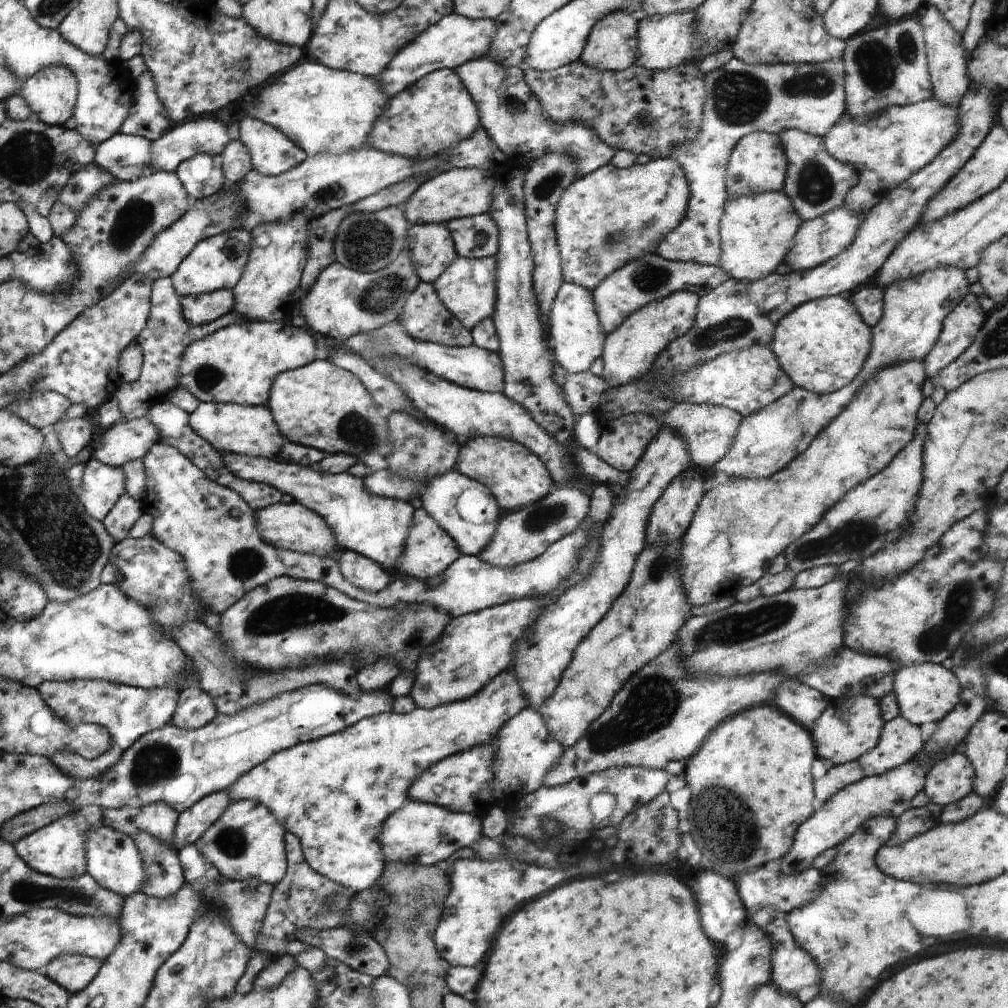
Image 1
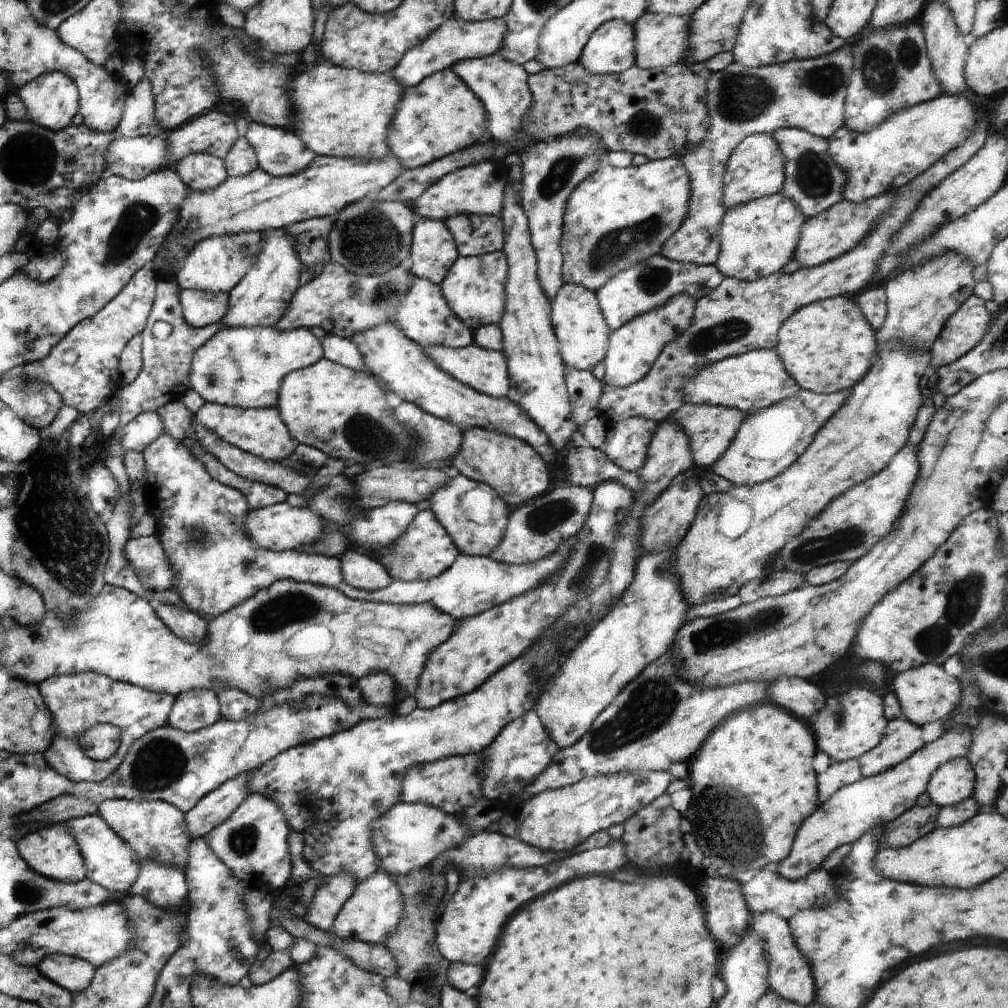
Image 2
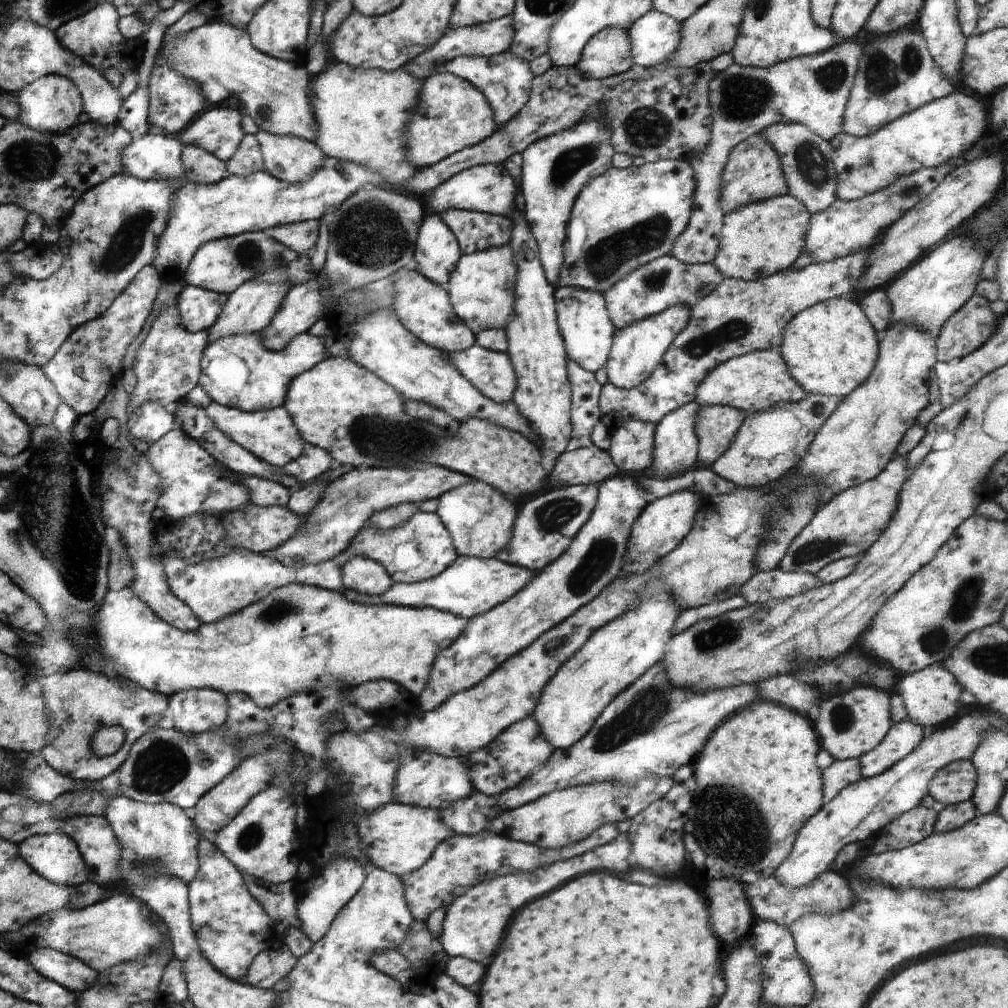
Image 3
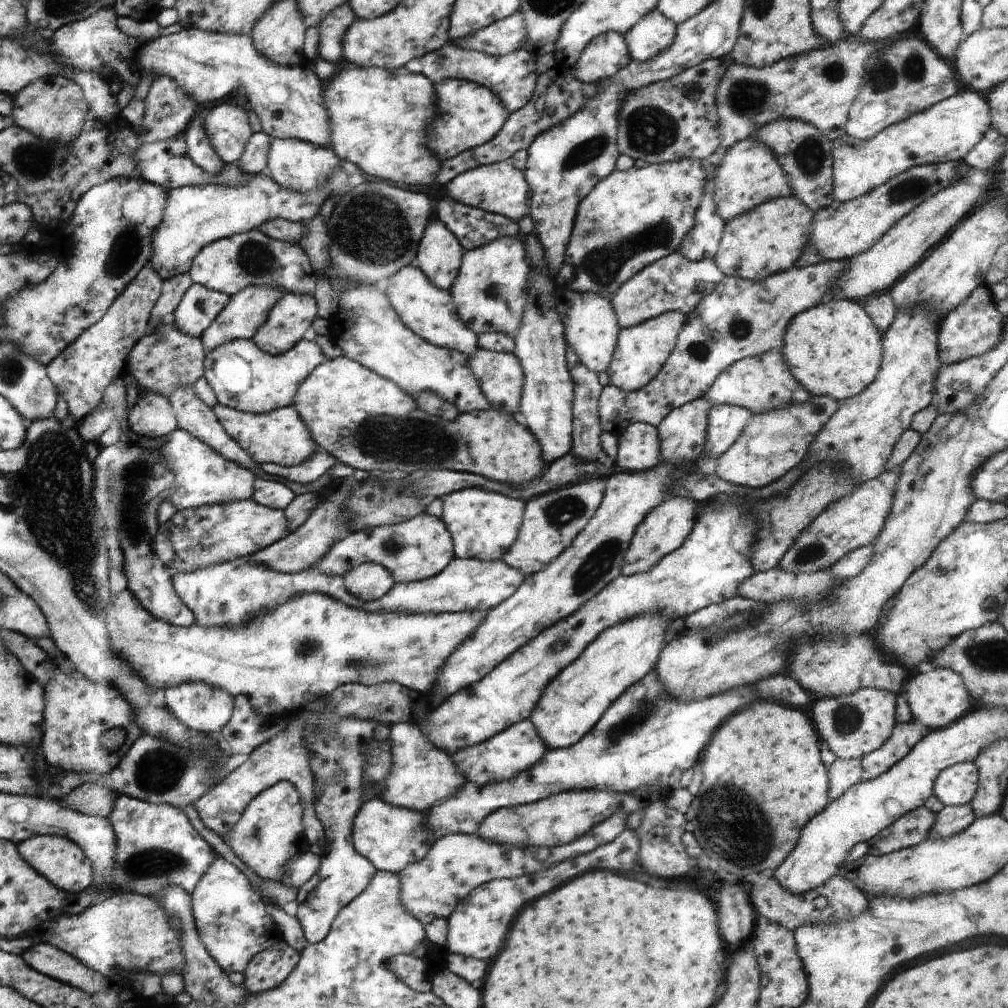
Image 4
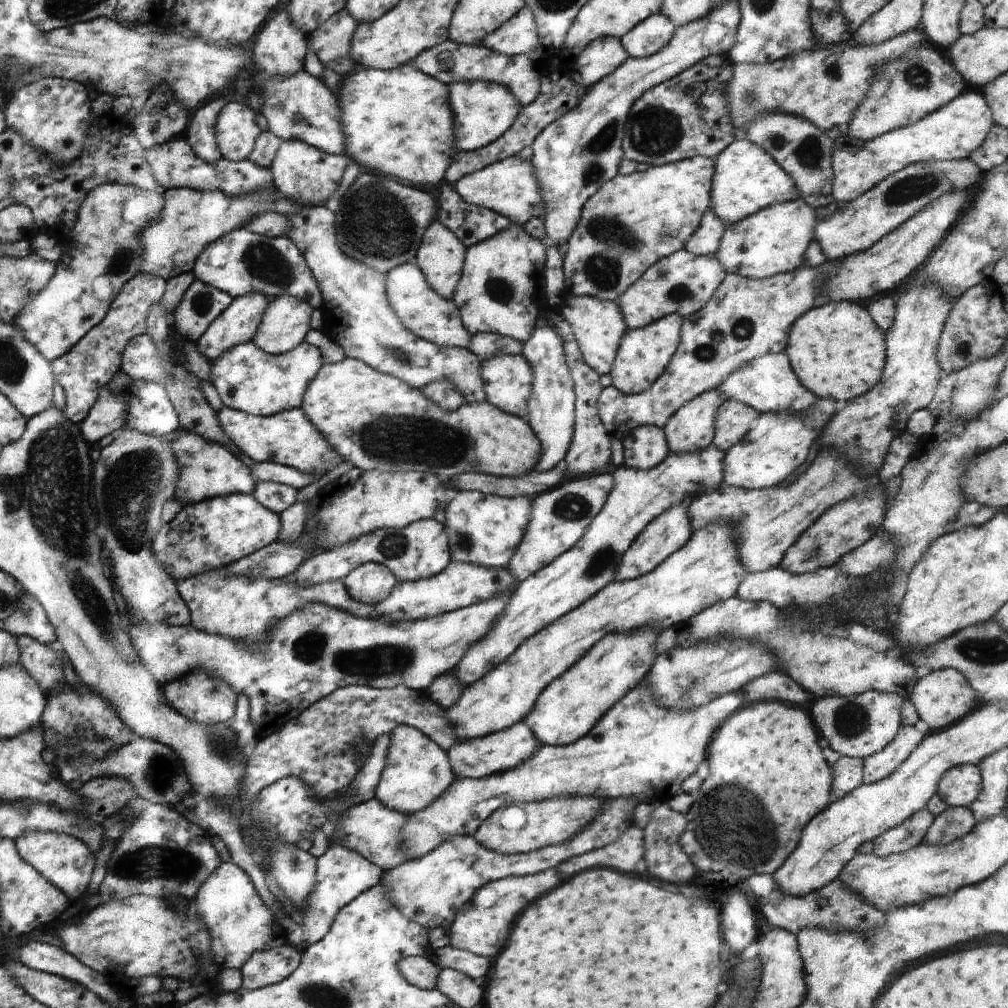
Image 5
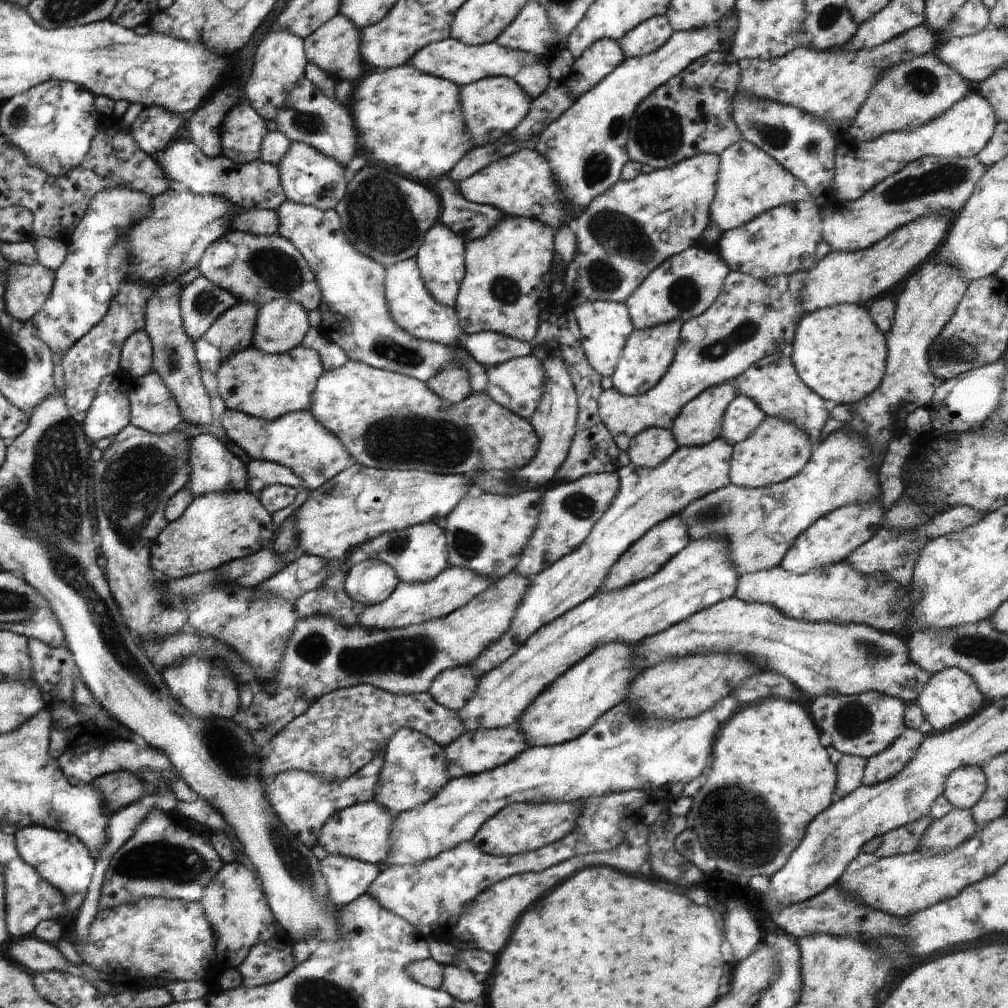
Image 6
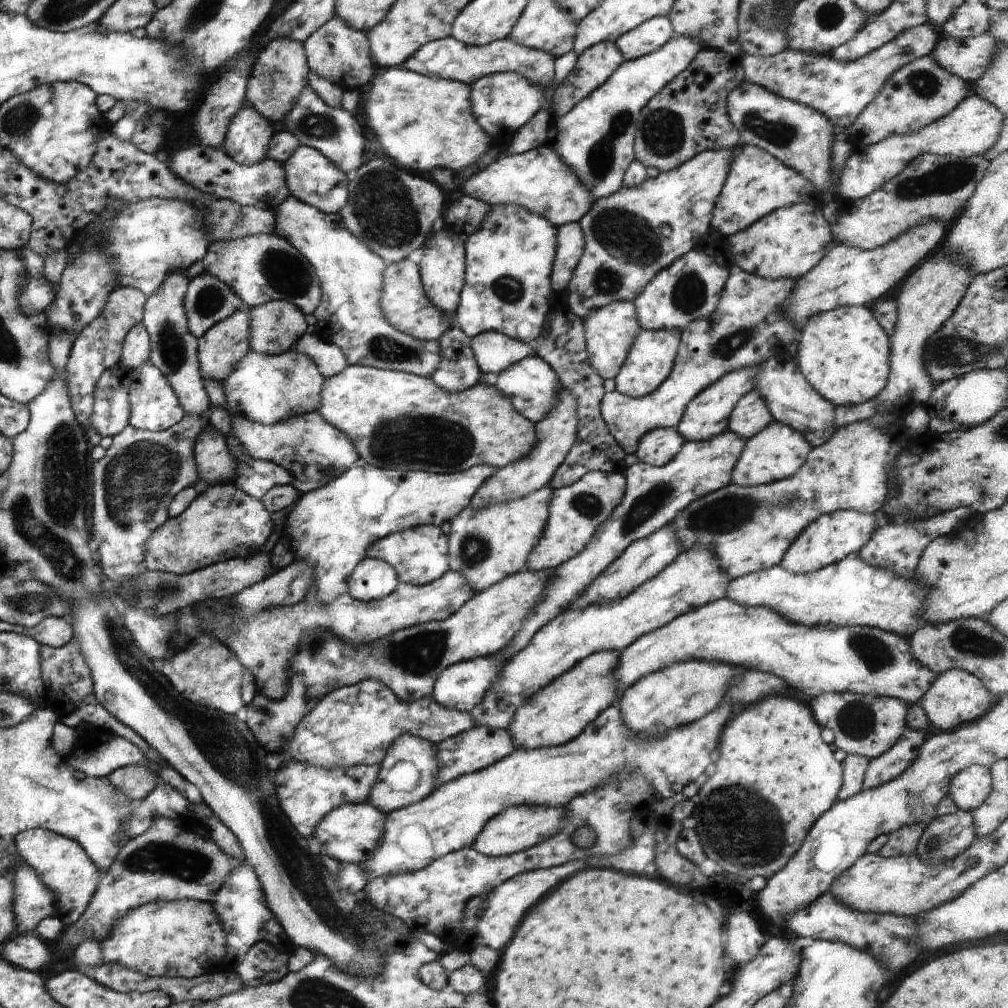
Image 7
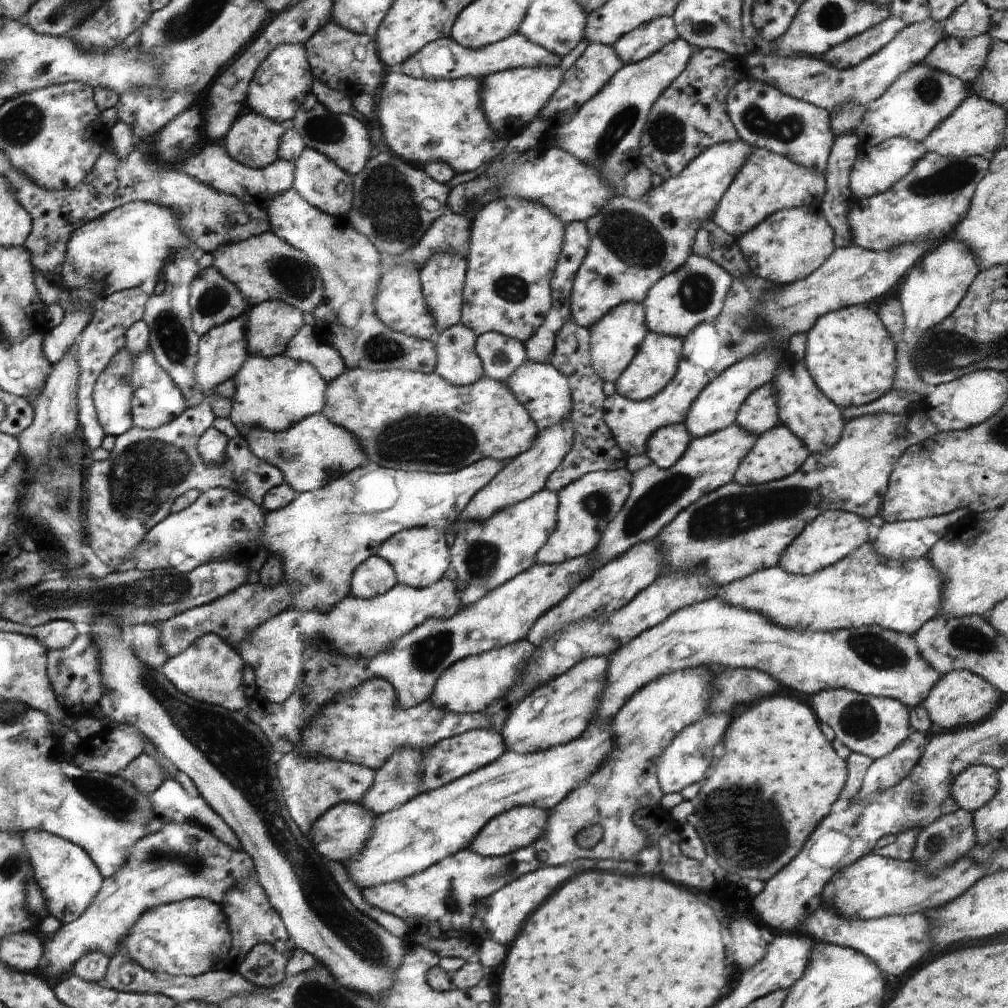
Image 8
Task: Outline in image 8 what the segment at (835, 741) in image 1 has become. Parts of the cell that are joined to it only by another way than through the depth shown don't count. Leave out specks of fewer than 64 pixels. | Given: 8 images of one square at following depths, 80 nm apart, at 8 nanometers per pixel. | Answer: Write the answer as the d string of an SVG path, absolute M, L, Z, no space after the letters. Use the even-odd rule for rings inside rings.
M824 689L812 695L812 709L818 721L826 722L834 730L835 738L850 748L851 752L865 754L874 760L890 754L896 747L899 747L912 730L908 707L896 699L861 695L848 689Z

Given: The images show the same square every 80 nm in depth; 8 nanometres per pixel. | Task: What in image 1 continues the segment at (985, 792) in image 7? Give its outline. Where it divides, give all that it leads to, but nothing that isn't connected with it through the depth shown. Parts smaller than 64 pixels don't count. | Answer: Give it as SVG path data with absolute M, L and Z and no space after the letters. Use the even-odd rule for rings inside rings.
M962 752L938 759L927 772L923 791L941 807L957 803L973 791L975 770Z

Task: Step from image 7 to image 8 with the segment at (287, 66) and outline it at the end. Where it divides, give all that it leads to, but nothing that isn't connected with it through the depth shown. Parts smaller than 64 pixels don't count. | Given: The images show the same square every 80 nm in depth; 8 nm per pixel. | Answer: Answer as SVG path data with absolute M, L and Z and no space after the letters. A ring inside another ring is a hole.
M279 44L262 61L250 81L246 109L277 123L292 120L298 108L312 93L314 79L303 45Z

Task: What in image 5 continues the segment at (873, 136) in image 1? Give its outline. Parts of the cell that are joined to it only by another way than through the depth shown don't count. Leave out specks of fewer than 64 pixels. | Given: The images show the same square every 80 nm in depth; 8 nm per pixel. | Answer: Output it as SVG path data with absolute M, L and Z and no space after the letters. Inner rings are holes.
M963 92L948 104L913 125L900 127L871 141L850 138L847 134L833 140L831 163L834 173L833 197L847 203L875 187L887 176L911 164L937 160L965 159L974 152L994 126L992 109L982 93Z

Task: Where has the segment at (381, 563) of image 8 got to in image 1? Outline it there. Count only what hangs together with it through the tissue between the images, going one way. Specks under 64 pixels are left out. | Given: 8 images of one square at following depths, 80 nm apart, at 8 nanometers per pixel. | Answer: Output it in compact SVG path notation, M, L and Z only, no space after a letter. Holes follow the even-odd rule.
M344 550L338 564L342 576L356 588L375 593L392 582L390 571L357 552Z

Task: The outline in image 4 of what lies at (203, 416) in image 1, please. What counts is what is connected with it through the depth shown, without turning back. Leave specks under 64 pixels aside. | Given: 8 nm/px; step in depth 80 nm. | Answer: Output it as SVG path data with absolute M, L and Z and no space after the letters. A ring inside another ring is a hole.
M220 403L213 406L213 410L220 424L226 429L228 437L234 438L252 457L253 462L263 467L272 464L285 467L296 466L306 462L317 450L320 450L320 446L311 437L311 432L292 405L258 414L225 407Z

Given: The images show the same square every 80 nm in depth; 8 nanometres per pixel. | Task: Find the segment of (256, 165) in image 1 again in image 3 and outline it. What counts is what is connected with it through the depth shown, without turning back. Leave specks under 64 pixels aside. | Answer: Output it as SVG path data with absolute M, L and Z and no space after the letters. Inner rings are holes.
M259 130L256 134L264 168L287 183L307 181L328 158L314 142Z

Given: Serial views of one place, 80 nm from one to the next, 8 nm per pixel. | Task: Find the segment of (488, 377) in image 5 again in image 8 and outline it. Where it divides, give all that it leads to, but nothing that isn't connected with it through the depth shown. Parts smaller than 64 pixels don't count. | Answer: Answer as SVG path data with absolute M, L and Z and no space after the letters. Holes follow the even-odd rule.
M527 360L504 383L509 386L514 396L526 408L539 431L558 425L571 413L573 400L568 377L550 363L535 363Z

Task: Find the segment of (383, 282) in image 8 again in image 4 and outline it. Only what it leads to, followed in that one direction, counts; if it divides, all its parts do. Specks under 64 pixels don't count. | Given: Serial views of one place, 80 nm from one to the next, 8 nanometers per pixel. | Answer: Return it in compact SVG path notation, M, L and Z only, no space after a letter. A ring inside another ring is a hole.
M415 263L403 266L389 279L386 296L402 322L420 338L439 347L472 356L476 352L477 334L472 332L456 312L451 291L439 289Z

